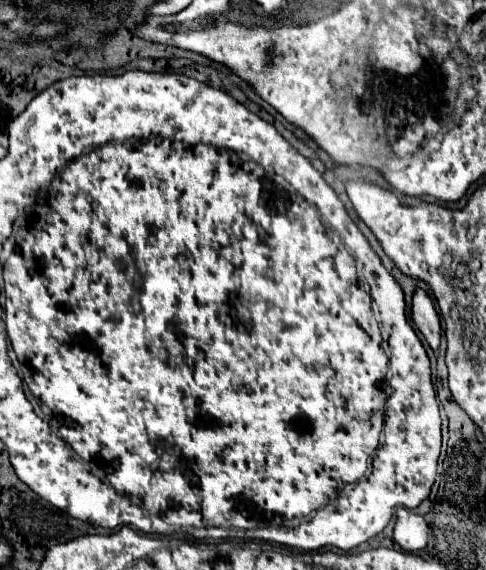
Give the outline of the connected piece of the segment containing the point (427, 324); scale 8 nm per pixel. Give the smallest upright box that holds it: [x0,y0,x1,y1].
[412,290,440,352]

